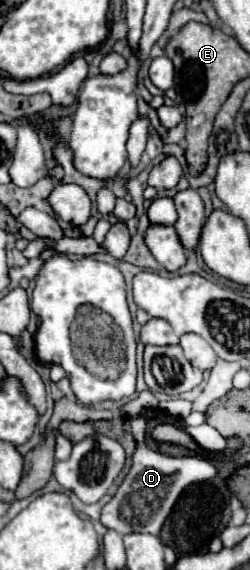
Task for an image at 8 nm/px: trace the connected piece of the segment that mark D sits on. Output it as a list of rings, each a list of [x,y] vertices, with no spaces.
[[[144,442],[138,444],[134,458],[132,458],[132,468],[124,482],[120,484],[118,492],[112,496],[112,500],[102,508],[100,522],[106,528],[114,528],[120,534],[130,534],[130,532],[148,532],[148,534],[158,534],[164,520],[168,518],[174,502],[178,500],[180,492],[194,484],[194,482],[204,482],[212,480],[216,476],[216,468],[198,456],[184,456],[184,458],[172,458],[164,456],[160,452],[150,450]]]

